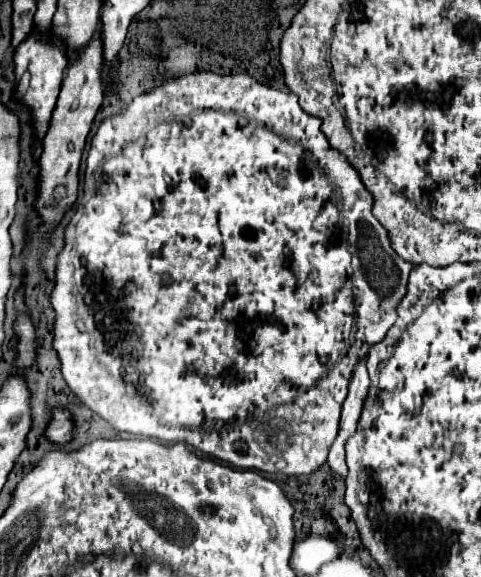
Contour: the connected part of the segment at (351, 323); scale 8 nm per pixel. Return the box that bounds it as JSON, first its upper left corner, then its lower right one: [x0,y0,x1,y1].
[51,72,413,476]

